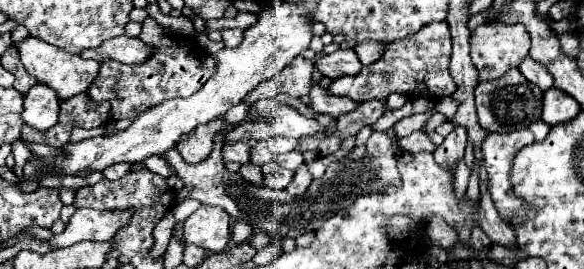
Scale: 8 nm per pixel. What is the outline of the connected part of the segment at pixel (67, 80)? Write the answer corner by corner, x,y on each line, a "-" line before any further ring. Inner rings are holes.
26,39
22,43
16,43
18,51
20,51
20,59
26,67
26,71
34,77
38,77
40,83
52,87
60,99
70,99
78,93
84,93
90,89
90,85
94,83
94,79
98,77
98,67
100,63
94,61
94,59
82,59
80,55
72,55
72,53
66,53
64,49
58,49
56,45
50,45
46,41
40,41
40,39

